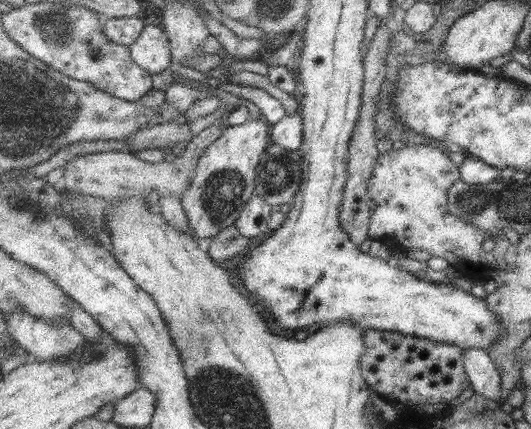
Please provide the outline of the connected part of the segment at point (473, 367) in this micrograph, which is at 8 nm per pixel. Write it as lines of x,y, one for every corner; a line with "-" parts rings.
462,348
465,370
471,379
472,389
475,393
494,400
501,406
502,374
495,361
490,357
489,351
478,348

